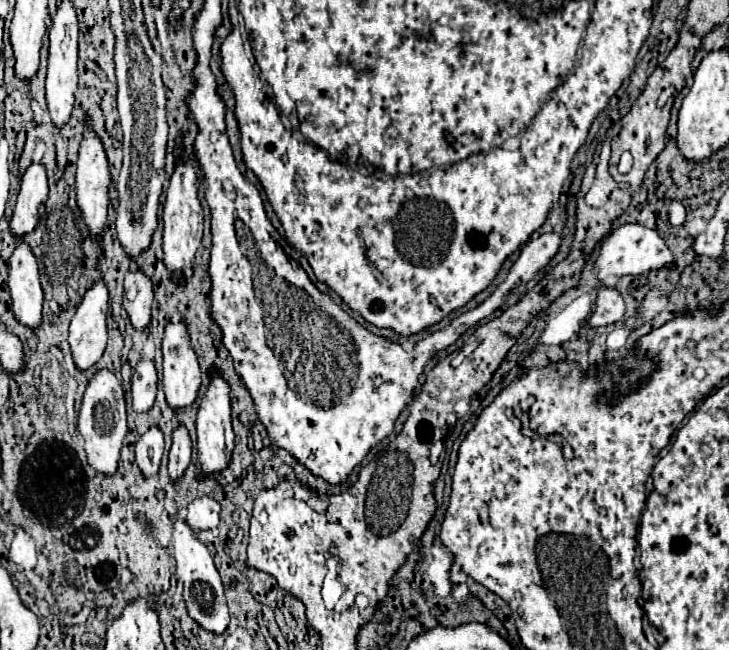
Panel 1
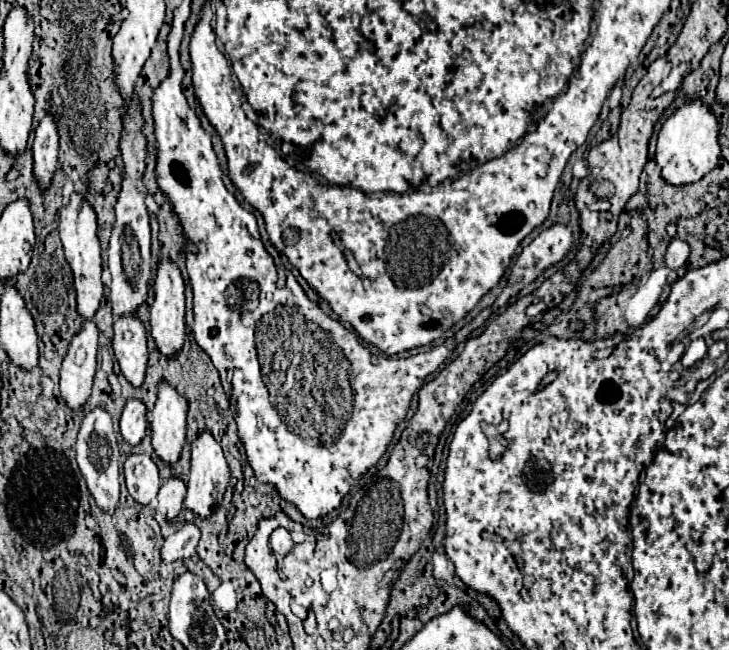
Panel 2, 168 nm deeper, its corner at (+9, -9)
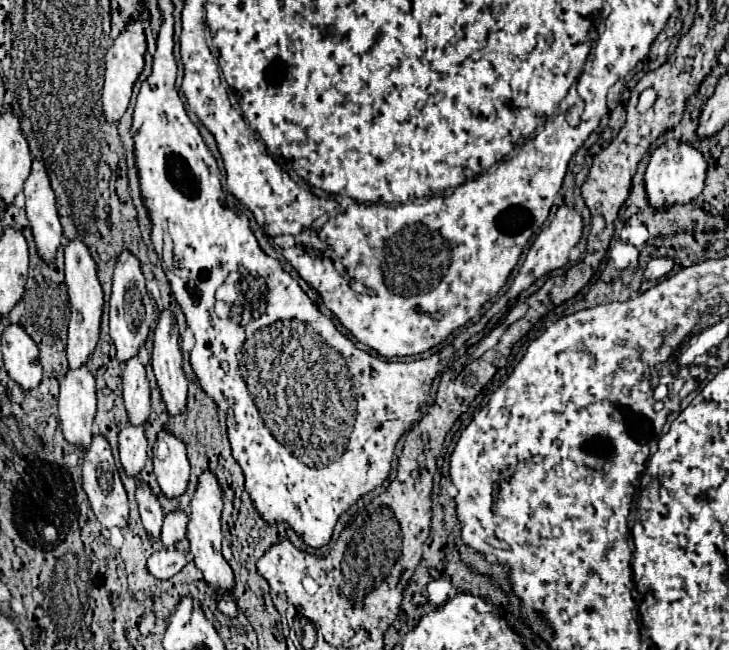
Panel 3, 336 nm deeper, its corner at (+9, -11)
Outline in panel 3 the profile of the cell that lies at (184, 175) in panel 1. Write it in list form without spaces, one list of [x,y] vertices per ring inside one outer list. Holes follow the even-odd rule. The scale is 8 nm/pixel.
[[[164,310],[158,316],[154,330],[152,366],[162,394],[162,402],[170,416],[182,414],[186,408],[188,380],[182,372],[182,350],[178,346],[178,326],[172,312]]]

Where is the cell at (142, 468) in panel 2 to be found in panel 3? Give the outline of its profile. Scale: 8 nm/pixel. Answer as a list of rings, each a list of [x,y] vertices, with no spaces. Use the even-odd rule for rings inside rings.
[[[138,484],[136,500],[138,500],[142,524],[148,532],[148,536],[154,542],[160,542],[160,528],[162,528],[162,522],[164,522],[164,512],[162,512],[162,508],[160,508],[160,504],[158,504],[158,500],[152,494],[148,484]]]

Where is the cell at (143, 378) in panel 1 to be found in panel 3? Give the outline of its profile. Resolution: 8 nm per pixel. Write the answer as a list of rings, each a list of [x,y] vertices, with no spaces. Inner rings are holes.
[[[126,426],[118,434],[118,450],[120,450],[120,464],[126,476],[138,476],[148,460],[148,444],[144,436],[144,428]]]

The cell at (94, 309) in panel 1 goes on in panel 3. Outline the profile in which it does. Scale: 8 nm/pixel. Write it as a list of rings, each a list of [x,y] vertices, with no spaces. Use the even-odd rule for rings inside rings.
[[[86,366],[64,376],[58,396],[58,412],[64,438],[82,450],[88,450],[96,416],[96,384]]]

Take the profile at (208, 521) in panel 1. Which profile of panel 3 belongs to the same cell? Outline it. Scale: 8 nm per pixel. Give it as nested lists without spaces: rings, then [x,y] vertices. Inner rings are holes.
[[[160,548],[148,558],[146,566],[154,578],[168,580],[186,566],[186,556],[176,548]]]

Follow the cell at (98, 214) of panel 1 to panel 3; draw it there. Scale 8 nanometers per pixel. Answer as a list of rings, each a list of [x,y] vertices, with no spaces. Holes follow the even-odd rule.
[[[74,240],[64,250],[64,258],[66,258],[66,288],[68,288],[70,312],[72,312],[70,328],[68,328],[66,356],[68,356],[70,370],[76,370],[76,368],[82,368],[94,354],[96,342],[100,338],[100,316],[102,316],[104,300],[102,300],[102,286],[96,276],[96,262],[92,260],[88,248],[82,242]]]

